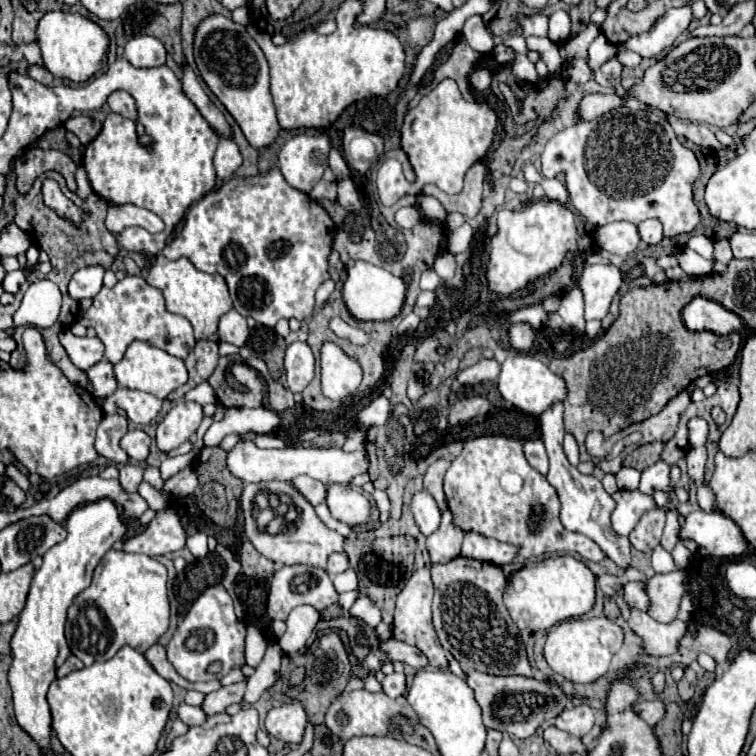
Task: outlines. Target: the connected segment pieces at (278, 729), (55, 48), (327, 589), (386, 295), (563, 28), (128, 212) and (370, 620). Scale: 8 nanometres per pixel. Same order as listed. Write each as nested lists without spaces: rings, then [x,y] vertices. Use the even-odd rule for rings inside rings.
[[[300,703],[278,705],[268,711],[264,721],[268,733],[284,743],[300,743],[306,723],[308,723],[308,717]]]
[[[52,11],[40,19],[36,35],[38,35],[38,45],[42,49],[44,67],[54,77],[82,83],[82,81],[88,81],[90,77],[94,77],[102,69],[102,57],[106,55],[106,49],[108,49],[108,35],[94,21],[90,21],[78,13]]]
[[[312,565],[282,567],[274,573],[268,585],[268,617],[286,619],[288,613],[298,605],[312,605],[316,611],[324,611],[328,605],[336,603],[336,599],[338,599],[338,593],[324,569],[312,567]]]
[[[356,261],[348,269],[348,279],[344,281],[344,289],[342,289],[342,297],[344,297],[344,303],[346,303],[348,311],[360,321],[388,321],[388,319],[394,319],[402,309],[404,293],[406,293],[406,285],[400,277],[394,277],[386,269],[376,267],[372,263],[366,263],[366,261]]]
[[[554,11],[550,15],[550,27],[548,27],[548,39],[556,45],[562,45],[570,35],[570,17],[566,11]]]
[[[110,205],[106,215],[106,229],[118,235],[124,227],[139,226],[150,233],[161,232],[165,225],[161,218],[148,209],[136,205]]]
[[[358,597],[356,603],[350,609],[350,615],[360,619],[366,625],[372,625],[372,627],[376,627],[382,621],[380,619],[380,609],[368,597]]]

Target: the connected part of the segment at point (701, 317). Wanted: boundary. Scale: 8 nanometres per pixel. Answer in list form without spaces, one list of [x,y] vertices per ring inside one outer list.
[[[694,297],[684,307],[682,319],[690,331],[712,331],[718,335],[720,331],[722,335],[726,335],[726,331],[746,331],[738,315],[706,297]]]

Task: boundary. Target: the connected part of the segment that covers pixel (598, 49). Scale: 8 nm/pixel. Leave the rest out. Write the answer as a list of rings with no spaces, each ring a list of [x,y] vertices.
[[[600,35],[588,47],[588,59],[586,59],[586,63],[588,63],[588,67],[592,71],[596,71],[596,69],[600,69],[600,65],[604,65],[612,57],[616,57],[616,45],[610,43],[604,35]]]

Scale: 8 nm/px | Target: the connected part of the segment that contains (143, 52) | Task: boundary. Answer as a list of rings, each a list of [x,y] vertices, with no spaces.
[[[138,35],[126,43],[124,57],[134,67],[160,67],[166,63],[166,49],[156,37]]]

